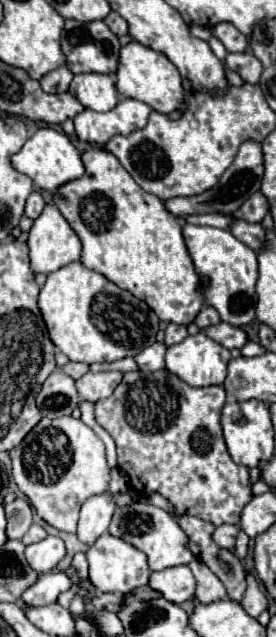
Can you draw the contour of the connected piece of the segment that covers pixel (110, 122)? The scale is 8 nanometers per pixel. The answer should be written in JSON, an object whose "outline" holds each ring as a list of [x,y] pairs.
{"outline":[[[121,99],[115,109],[107,113],[97,113],[85,109],[75,117],[77,137],[91,145],[105,145],[113,135],[129,135],[147,125],[151,115],[147,103],[135,99]]]}

